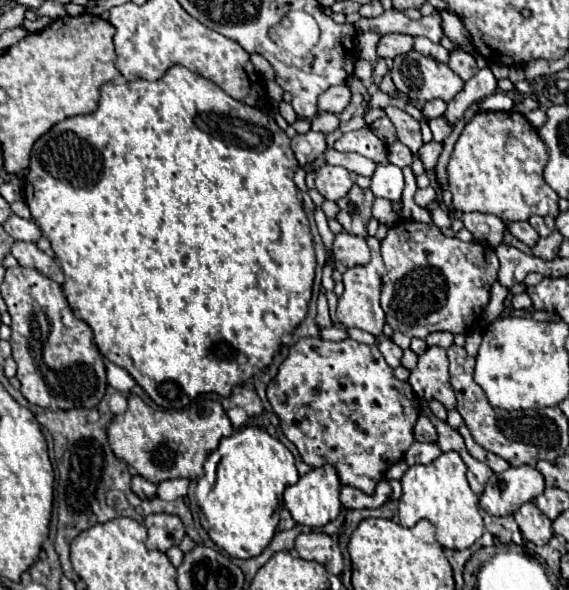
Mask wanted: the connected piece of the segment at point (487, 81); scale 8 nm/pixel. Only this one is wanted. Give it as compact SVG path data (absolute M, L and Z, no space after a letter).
M487 63L484 68L466 82L464 90L452 102L448 102L448 110L446 110L444 118L448 122L456 124L470 104L474 104L474 102L478 102L478 100L482 100L494 92L496 92L496 78L490 69L490 64Z

